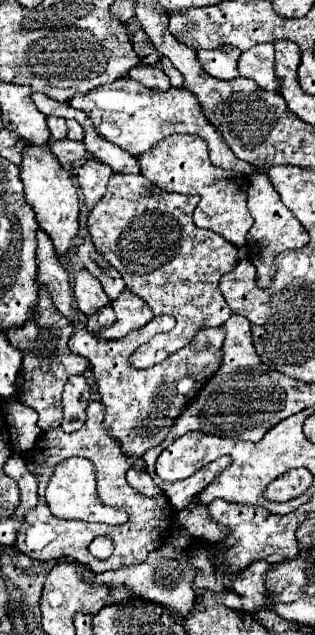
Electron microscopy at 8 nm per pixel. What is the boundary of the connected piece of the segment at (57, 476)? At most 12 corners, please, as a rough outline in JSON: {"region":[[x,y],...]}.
{"region":[[71,457],[49,479],[59,519],[123,525],[125,509],[102,504],[91,461]]}

